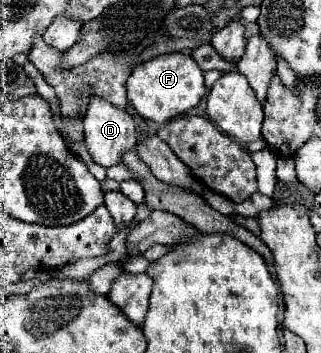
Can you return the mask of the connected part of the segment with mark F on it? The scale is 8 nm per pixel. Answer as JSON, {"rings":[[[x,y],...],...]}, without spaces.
{"rings":[[[180,52],[162,54],[148,62],[138,64],[128,76],[126,90],[128,90],[128,102],[132,104],[132,108],[142,118],[152,120],[156,124],[164,124],[170,118],[188,112],[190,108],[198,106],[198,102],[206,96],[204,72],[200,70],[200,66],[192,56],[180,54]]]}

